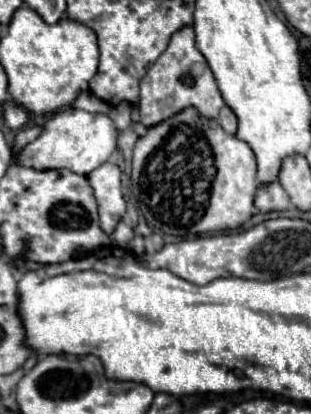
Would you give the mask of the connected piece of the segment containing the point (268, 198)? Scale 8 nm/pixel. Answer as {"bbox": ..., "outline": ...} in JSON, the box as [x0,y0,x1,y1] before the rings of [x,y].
{"bbox":[255,181,291,211],"outline":[[[273,181],[273,183],[267,183],[267,185],[261,185],[257,189],[257,195],[255,195],[255,207],[259,211],[283,211],[287,209],[291,203],[289,203],[289,195],[285,195],[285,189]]]}

